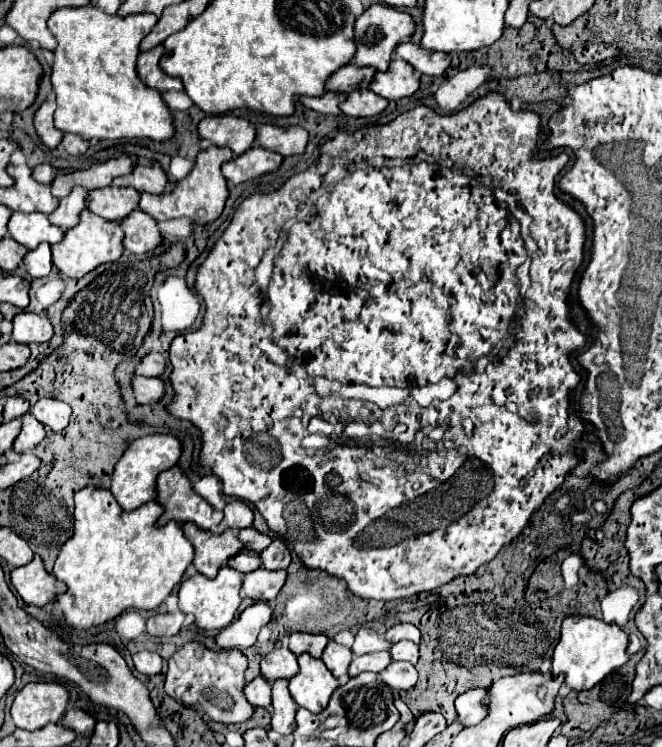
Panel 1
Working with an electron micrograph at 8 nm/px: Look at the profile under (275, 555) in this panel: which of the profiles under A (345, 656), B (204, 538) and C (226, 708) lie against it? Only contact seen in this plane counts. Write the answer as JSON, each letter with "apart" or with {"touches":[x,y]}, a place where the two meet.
{"A":"apart","B":"apart","C":"apart"}

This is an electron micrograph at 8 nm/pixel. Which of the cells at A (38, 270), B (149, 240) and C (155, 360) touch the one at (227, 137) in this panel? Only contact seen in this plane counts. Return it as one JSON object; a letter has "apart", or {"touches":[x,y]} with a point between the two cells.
{"A":"apart","B":"apart","C":"apart"}

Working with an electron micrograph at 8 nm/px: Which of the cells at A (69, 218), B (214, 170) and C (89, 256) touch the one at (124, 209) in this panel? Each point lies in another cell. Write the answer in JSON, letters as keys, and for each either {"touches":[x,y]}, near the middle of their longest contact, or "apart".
{"A":{"touches":[87,199]},"B":{"touches":[138,200]},"C":{"touches":[102,216]}}

